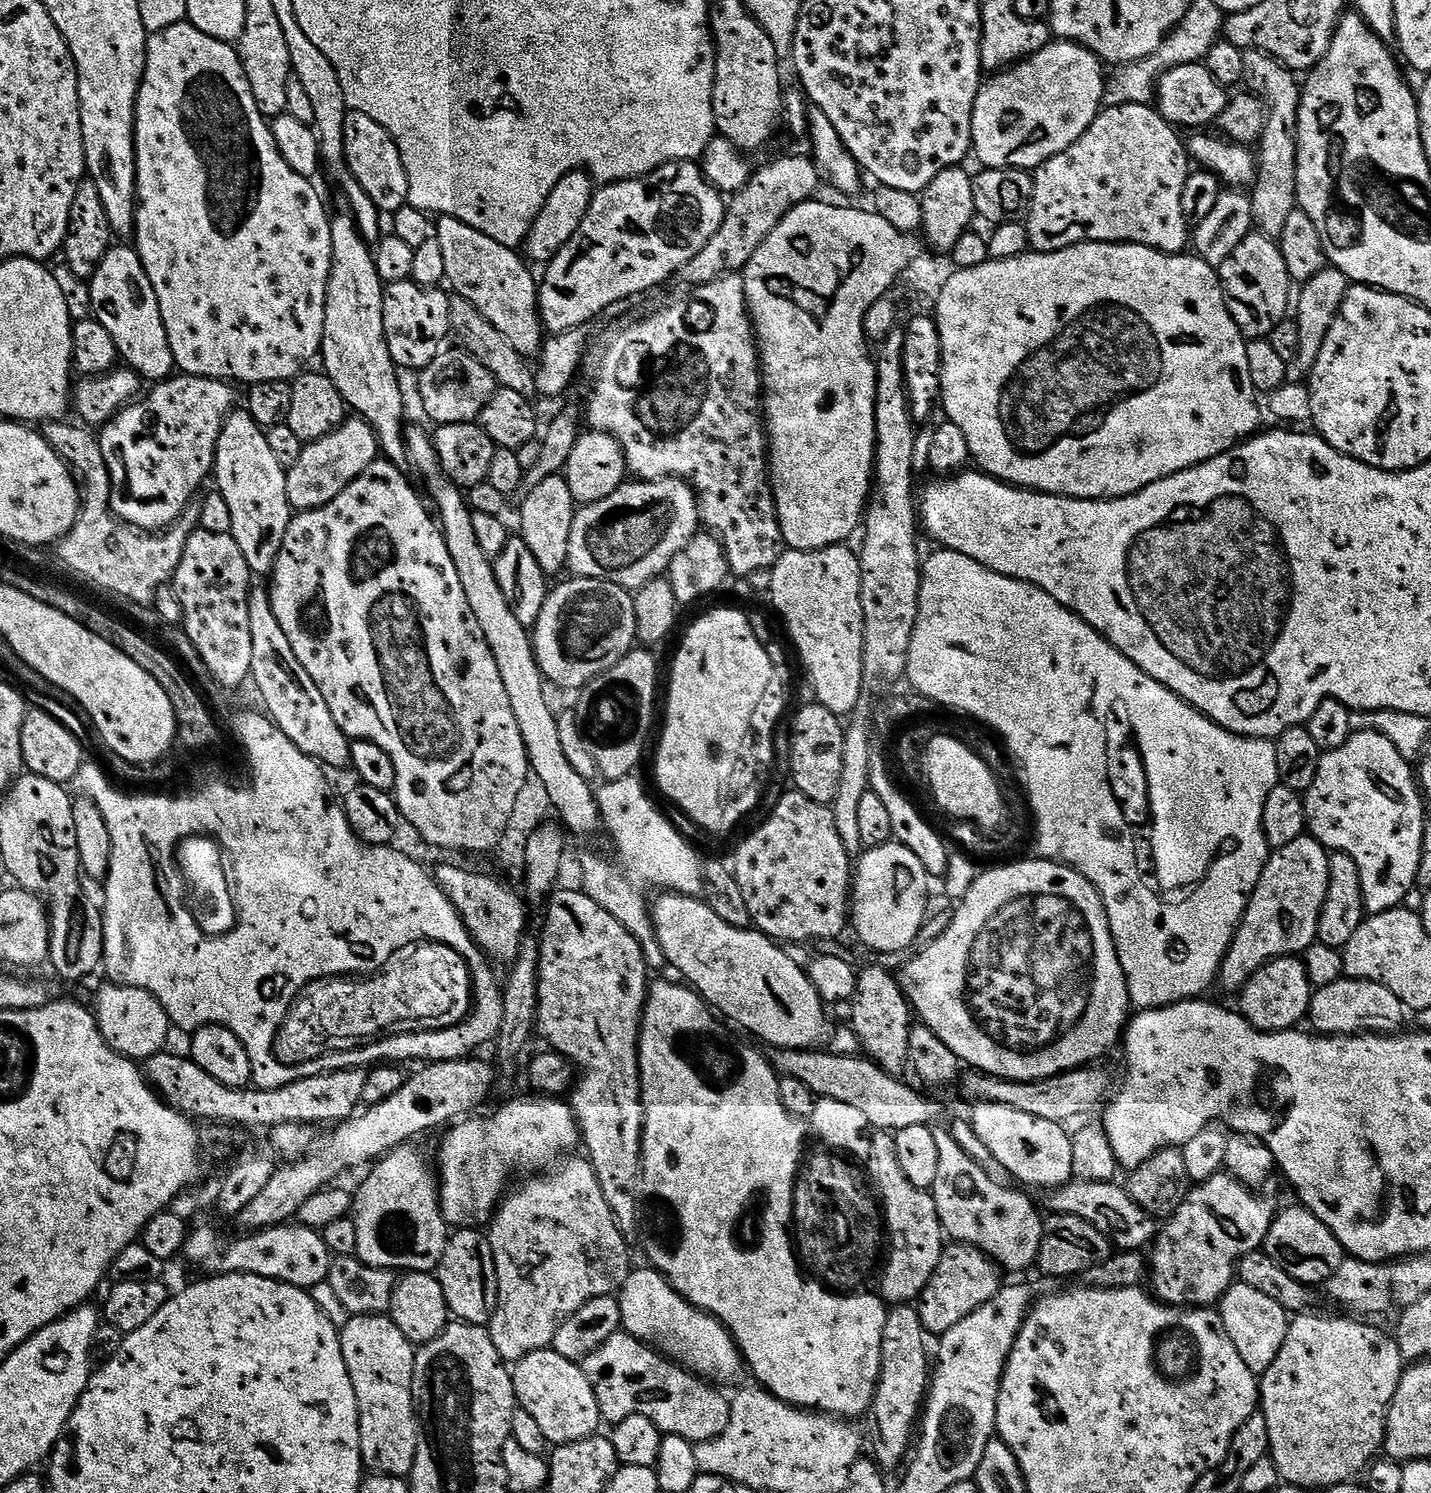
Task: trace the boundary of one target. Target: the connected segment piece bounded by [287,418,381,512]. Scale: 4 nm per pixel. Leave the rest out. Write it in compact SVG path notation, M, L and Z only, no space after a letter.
M364 418L345 419L330 435L305 443L301 448L304 449L301 450L296 465L287 469L288 504L296 512L310 511L330 498L338 498L338 494L342 494L342 490L356 480L378 458L381 451L375 430Z

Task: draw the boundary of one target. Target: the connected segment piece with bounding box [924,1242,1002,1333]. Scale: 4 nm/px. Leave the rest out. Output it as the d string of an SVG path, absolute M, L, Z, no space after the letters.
M952 1242L945 1247L942 1258L934 1270L934 1282L929 1282L930 1290L924 1290L930 1296L938 1296L944 1302L942 1308L942 1330L948 1332L974 1310L980 1308L994 1294L998 1294L1002 1287L1000 1281L1001 1269L984 1253L977 1248L967 1246L959 1242Z

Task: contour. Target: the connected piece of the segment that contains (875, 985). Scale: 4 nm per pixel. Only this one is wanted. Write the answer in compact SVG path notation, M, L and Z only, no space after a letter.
M876 968L873 972L860 972L856 981L856 1017L851 1027L854 1029L859 1043L870 1054L873 1061L889 1066L899 1058L900 1052L892 1040L900 1040L908 1028L908 1014L910 1015L910 1000L905 995L905 989L898 983L895 975Z

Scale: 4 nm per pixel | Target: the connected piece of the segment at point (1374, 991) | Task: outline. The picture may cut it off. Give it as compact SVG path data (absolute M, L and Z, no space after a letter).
M1341 978L1330 986L1316 988L1310 1005L1310 1021L1317 1033L1329 1038L1353 1034L1396 1034L1404 1024L1406 1009L1404 1003L1384 984L1369 980Z

